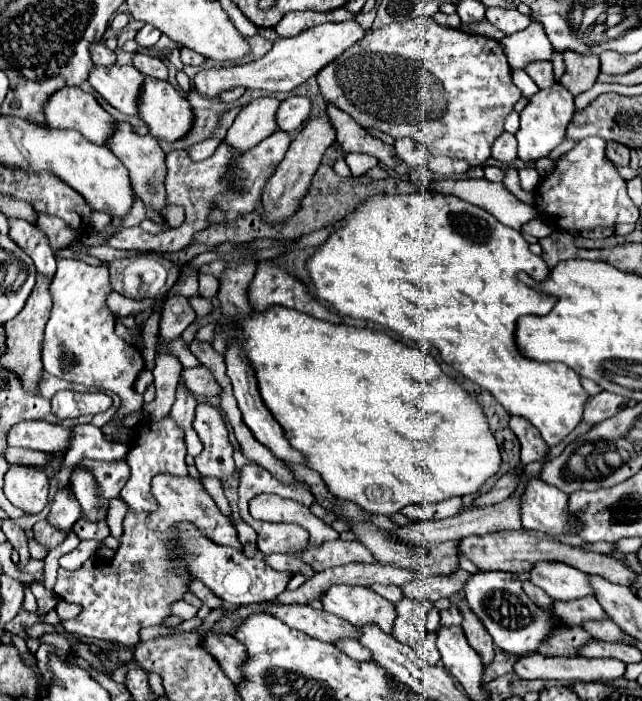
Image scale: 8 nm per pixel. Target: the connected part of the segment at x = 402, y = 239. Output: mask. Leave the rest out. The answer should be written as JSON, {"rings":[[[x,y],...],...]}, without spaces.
{"rings":[[[414,192],[414,194],[404,194],[404,196],[374,196],[372,200],[366,200],[362,206],[358,206],[352,214],[346,216],[346,224],[336,230],[336,234],[332,234],[324,244],[322,248],[308,260],[308,270],[310,270],[310,276],[312,276],[312,282],[316,286],[316,294],[320,300],[326,300],[330,302],[340,314],[346,314],[346,316],[352,316],[352,318],[362,318],[362,320],[370,320],[374,324],[380,324],[384,328],[390,328],[394,332],[398,332],[402,338],[406,340],[414,340],[414,342],[426,342],[427,351],[435,354],[435,348],[438,348],[442,360],[446,364],[450,364],[452,368],[456,368],[458,372],[462,372],[468,380],[472,380],[474,384],[478,384],[480,388],[488,390],[496,400],[498,404],[504,406],[504,410],[510,414],[510,416],[520,416],[520,418],[526,418],[534,428],[538,428],[538,432],[542,434],[542,438],[546,440],[548,446],[556,446],[562,442],[564,436],[568,436],[576,426],[578,422],[582,420],[582,414],[584,414],[584,406],[588,402],[588,394],[586,390],[582,388],[580,384],[580,376],[568,368],[566,364],[560,364],[560,362],[536,362],[536,360],[530,360],[526,356],[522,356],[522,352],[518,350],[518,344],[516,344],[516,338],[514,338],[514,332],[516,332],[516,322],[520,316],[526,316],[526,314],[532,314],[532,316],[544,316],[548,314],[554,304],[556,304],[556,296],[548,296],[544,292],[538,292],[536,288],[524,284],[518,280],[518,274],[528,274],[532,280],[536,282],[544,282],[550,274],[550,268],[544,264],[542,256],[536,256],[528,250],[528,242],[522,238],[522,234],[514,228],[508,228],[504,224],[500,224],[492,214],[488,214],[484,208],[480,206],[474,206],[474,204],[468,204],[464,200],[456,200],[454,196],[440,196],[440,194],[430,194],[430,192]]]}

